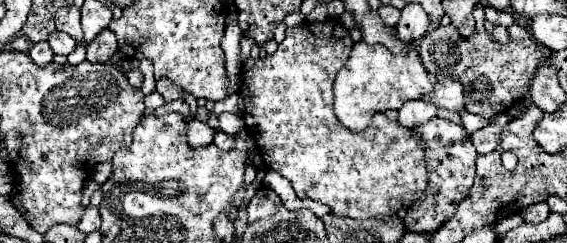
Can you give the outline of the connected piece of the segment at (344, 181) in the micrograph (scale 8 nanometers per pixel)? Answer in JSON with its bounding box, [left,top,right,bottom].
[242,18,426,218]

